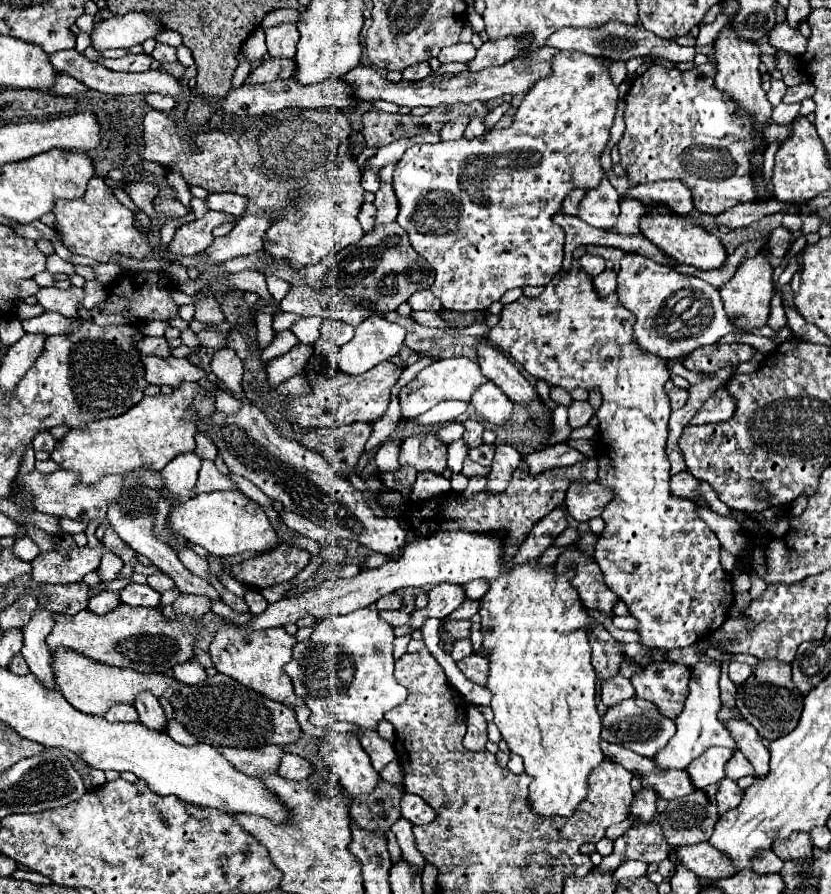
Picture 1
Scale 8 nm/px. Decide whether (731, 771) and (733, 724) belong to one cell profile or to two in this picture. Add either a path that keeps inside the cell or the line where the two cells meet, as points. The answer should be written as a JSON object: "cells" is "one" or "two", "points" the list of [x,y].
{"cells":"two","points":[[737,750],[740,750],[750,760],[750,763],[752,763],[755,769],[755,776]]}

